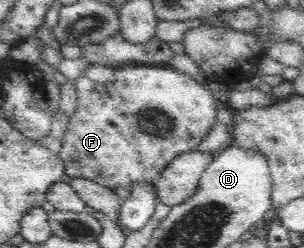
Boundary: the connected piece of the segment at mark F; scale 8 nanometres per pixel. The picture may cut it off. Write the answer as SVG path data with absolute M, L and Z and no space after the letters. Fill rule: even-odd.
M127 66L114 69L112 79L106 83L96 83L82 75L75 79L75 90L78 96L76 111L70 116L59 153L65 165L65 174L72 179L96 181L113 190L130 188L134 183L154 184L178 155L197 149L200 141L218 122L216 113L220 103L214 98L212 90L174 69Z

